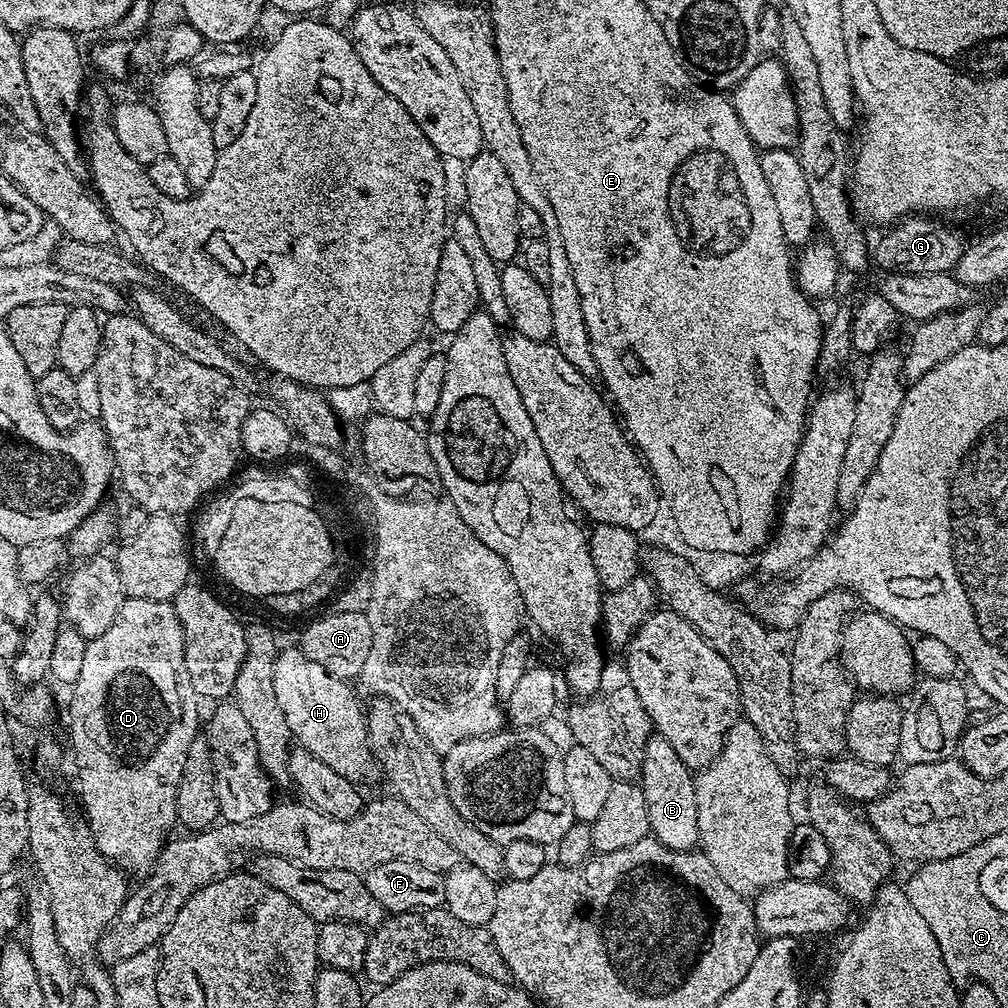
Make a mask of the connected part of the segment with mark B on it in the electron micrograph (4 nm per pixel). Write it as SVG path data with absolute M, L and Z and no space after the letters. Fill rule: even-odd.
M658 734L642 745L638 783L646 794L646 810L650 814L650 832L658 842L675 852L690 852L699 845L698 798L693 769L678 758L674 746Z

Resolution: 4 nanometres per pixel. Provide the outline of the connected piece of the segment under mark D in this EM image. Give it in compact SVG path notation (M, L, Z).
M128 598L118 610L110 630L106 634L88 641L86 655L82 661L82 670L78 673L75 684L71 685L72 701L68 704L68 736L72 739L72 756L76 759L76 780L80 783L80 800L84 803L82 815L88 822L92 832L92 841L107 860L111 860L117 868L125 873L143 873L156 863L156 856L169 839L172 824L177 823L176 799L178 798L178 778L182 778L182 762L186 758L186 750L190 742L198 735L202 716L196 713L198 697L194 686L190 686L190 674L186 674L186 658L184 657L184 635L178 622L178 614L174 606L167 600L151 600L150 598Z

